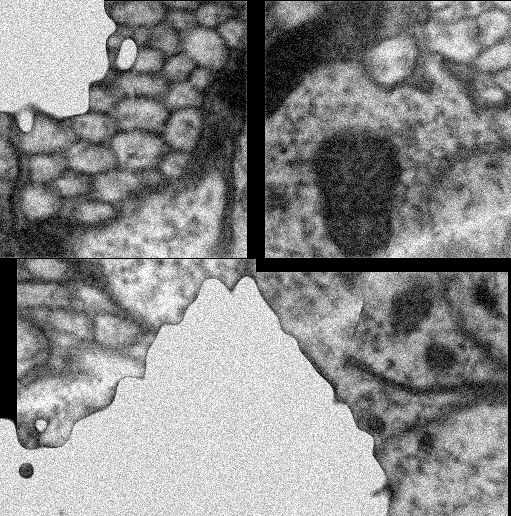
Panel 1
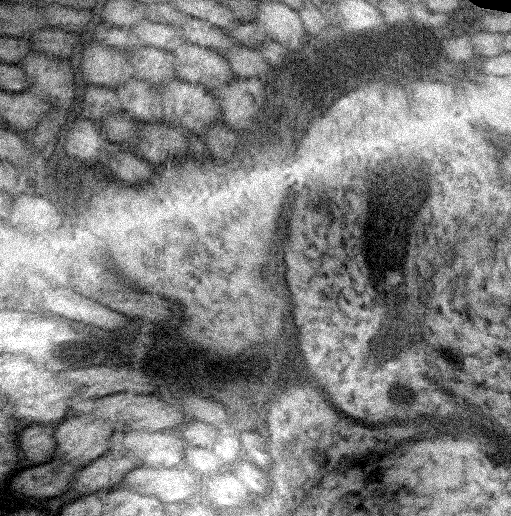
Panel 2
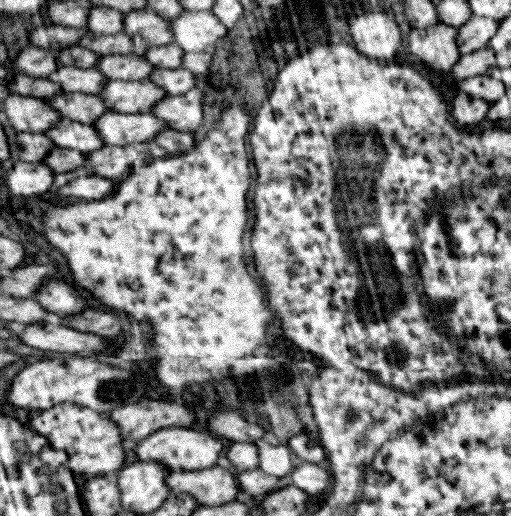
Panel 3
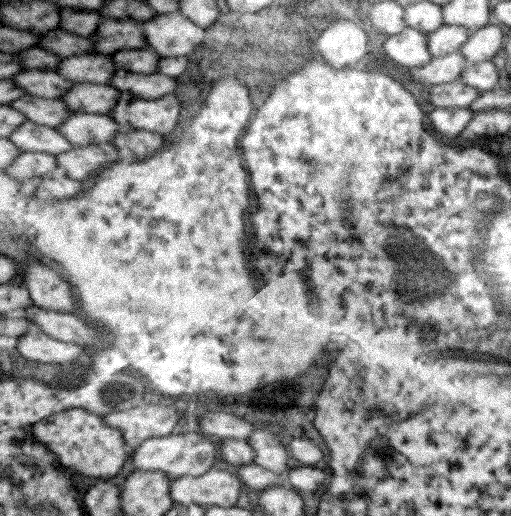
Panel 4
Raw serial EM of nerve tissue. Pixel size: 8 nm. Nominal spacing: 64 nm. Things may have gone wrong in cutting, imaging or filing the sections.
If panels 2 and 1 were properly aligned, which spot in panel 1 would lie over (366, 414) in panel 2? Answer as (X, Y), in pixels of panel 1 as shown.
(408, 379)

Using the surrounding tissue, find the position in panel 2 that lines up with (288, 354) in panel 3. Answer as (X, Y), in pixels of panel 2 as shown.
(300, 369)

